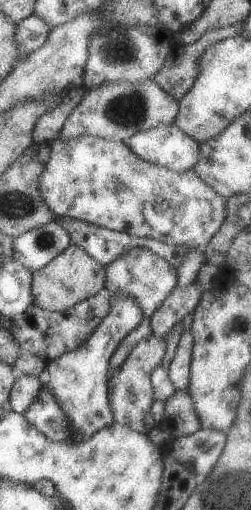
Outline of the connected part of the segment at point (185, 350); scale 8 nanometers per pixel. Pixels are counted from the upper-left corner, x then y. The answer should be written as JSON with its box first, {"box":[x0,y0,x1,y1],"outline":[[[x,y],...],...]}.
{"box":[167,329,193,390],"outline":[[[191,329],[182,332],[174,357],[167,367],[170,381],[176,390],[188,390],[193,354],[193,333]]]}

